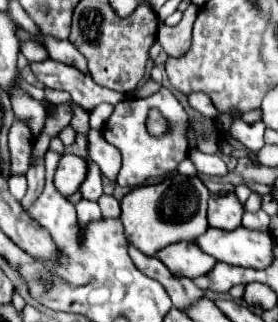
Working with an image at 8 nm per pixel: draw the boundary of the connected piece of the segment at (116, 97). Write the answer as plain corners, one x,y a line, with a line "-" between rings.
45,59
41,63
29,63
35,77
51,89
61,89
71,95
71,101
85,111
93,111
99,103
119,103
125,99
123,93
99,87
89,75
75,71
75,67
67,67
53,59

